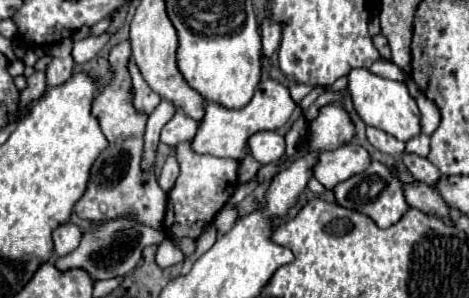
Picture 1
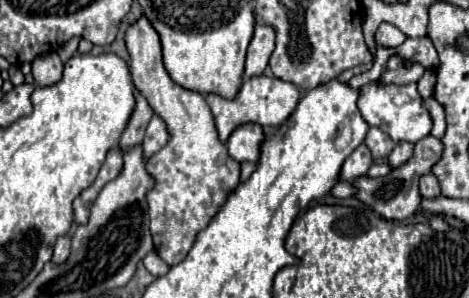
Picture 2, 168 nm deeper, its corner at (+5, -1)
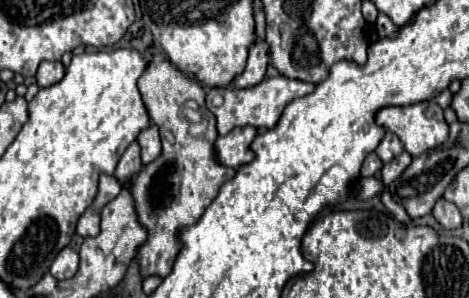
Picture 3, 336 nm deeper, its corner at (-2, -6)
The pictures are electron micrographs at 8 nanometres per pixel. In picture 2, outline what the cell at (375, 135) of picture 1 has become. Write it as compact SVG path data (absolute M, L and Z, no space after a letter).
M370 128L364 144L370 148L372 158L386 158L392 152L392 148L396 146L396 142L386 132L382 132L380 128Z

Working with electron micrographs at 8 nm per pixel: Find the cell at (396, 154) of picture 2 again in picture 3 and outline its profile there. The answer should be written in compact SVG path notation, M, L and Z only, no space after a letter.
M403 153L403 155L395 157L393 161L385 163L383 169L381 169L381 183L383 183L383 187L389 187L389 183L395 181L407 169L409 163L411 163L411 155L407 155L407 153Z

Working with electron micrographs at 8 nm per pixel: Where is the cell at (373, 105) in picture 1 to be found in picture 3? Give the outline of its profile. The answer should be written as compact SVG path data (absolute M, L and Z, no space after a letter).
M433 101L411 107L385 107L377 113L375 121L387 131L399 135L411 157L419 157L421 153L443 145L449 137L443 109Z

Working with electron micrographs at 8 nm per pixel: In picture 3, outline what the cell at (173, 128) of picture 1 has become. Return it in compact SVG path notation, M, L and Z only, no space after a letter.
M151 125L145 131L141 131L139 137L137 137L137 143L141 147L141 161L143 161L143 165L147 165L147 163L151 163L153 159L159 157L161 141L159 141L159 129L155 125Z

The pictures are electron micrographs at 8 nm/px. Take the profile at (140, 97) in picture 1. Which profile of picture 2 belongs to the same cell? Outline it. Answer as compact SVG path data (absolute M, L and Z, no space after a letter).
M134 90L134 100L136 100L134 110L132 110L130 120L126 124L126 130L122 132L122 138L120 138L120 146L124 152L128 152L132 146L142 142L144 130L146 130L150 118L154 116L154 110L148 106L146 98L138 90Z

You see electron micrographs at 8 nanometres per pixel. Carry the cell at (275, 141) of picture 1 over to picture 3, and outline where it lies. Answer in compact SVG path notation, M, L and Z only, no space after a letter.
M235 127L231 133L217 137L213 151L215 161L227 167L239 167L239 163L247 163L251 155L247 155L247 143L255 139L255 127Z

